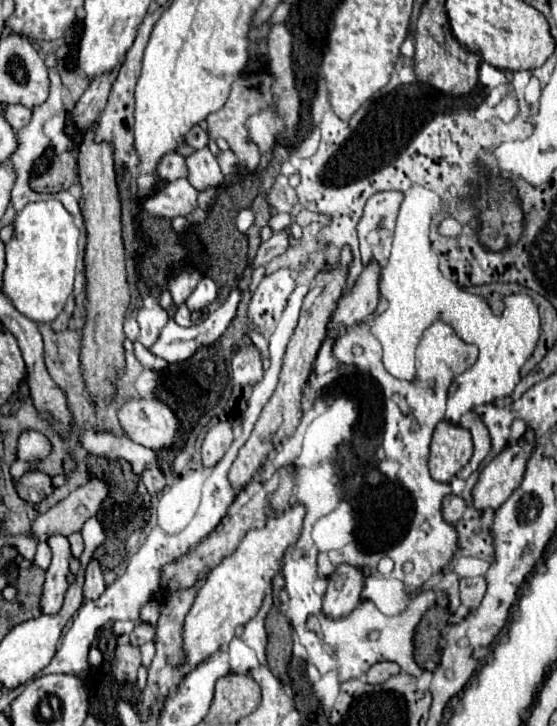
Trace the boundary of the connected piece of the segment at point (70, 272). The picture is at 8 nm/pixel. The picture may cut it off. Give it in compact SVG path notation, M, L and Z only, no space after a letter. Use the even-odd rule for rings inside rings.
M41 200L27 204L15 218L15 232L7 244L7 266L3 274L3 292L13 306L37 324L53 322L73 292L73 280L79 260L81 230L75 218L59 200Z

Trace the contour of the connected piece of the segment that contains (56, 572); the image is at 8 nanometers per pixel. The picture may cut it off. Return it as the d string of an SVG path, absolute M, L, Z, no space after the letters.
M51 536L49 546L53 550L53 562L47 568L45 576L45 586L43 586L43 596L41 596L41 612L43 614L57 614L63 606L65 592L69 588L69 540L65 536Z

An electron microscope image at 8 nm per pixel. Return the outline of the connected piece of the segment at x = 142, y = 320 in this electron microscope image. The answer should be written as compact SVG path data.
M149 302L137 312L137 322L139 322L139 342L145 348L151 348L161 334L161 328L167 324L169 316L167 312L159 306L159 302Z

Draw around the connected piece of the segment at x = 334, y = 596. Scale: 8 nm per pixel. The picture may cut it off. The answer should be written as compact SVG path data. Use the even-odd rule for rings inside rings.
M341 564L331 574L331 586L323 596L323 612L331 618L347 616L361 602L363 584L365 584L365 574L361 568L351 564Z

